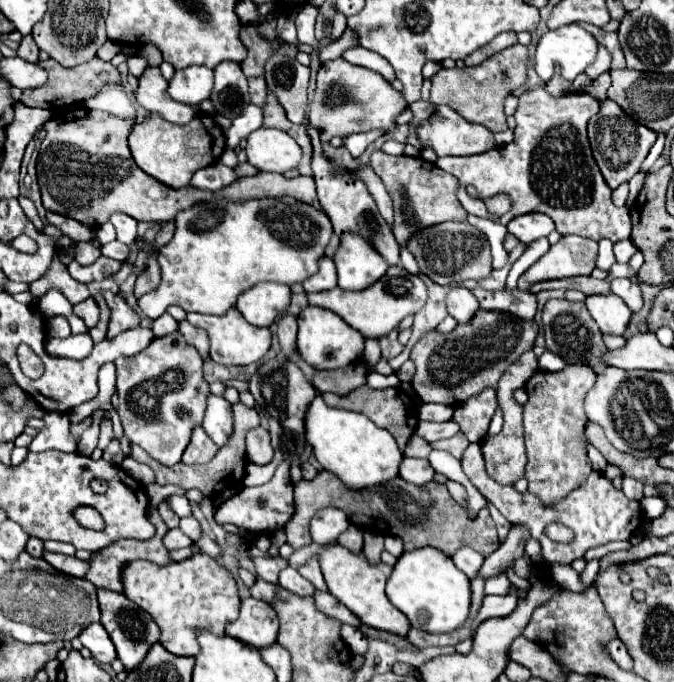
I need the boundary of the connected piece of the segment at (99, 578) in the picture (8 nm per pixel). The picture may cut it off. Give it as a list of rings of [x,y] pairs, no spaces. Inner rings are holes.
[[[156,508],[148,509],[149,520],[154,523],[158,534],[152,538],[152,540],[118,540],[114,544],[110,544],[108,548],[102,548],[98,550],[92,560],[90,560],[90,570],[86,574],[86,580],[90,580],[92,584],[96,584],[96,588],[106,588],[106,590],[116,590],[116,592],[122,592],[122,584],[120,584],[120,570],[124,564],[132,562],[132,560],[152,560],[152,562],[158,562],[160,566],[166,566],[172,562],[166,546],[162,544],[162,536],[166,534],[166,524],[160,520],[160,515]]]

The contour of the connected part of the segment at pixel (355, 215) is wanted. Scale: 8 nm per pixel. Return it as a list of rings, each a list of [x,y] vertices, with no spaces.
[[[310,126],[310,138],[312,138],[312,144],[314,144],[314,158],[312,158],[312,170],[314,170],[314,180],[316,180],[316,190],[318,190],[318,200],[320,200],[320,206],[326,210],[326,214],[330,216],[332,220],[332,226],[334,226],[334,232],[342,238],[342,234],[346,232],[356,232],[360,234],[362,238],[366,238],[384,258],[390,266],[396,266],[398,260],[400,260],[400,246],[396,244],[394,236],[392,236],[392,230],[390,226],[386,224],[386,220],[382,220],[376,204],[374,204],[374,198],[370,196],[370,192],[366,190],[366,186],[362,184],[362,180],[354,178],[354,176],[348,176],[344,172],[342,166],[334,164],[334,162],[328,162],[324,156],[322,156],[322,150],[320,150],[320,138],[318,138],[318,132]]]

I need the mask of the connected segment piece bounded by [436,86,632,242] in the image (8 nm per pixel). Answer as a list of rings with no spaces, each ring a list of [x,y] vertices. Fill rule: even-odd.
[[[534,86],[520,96],[514,140],[506,146],[496,146],[476,156],[446,156],[438,158],[436,166],[452,174],[460,182],[458,198],[466,212],[488,218],[500,224],[508,224],[512,218],[542,212],[548,214],[556,230],[562,236],[578,234],[592,240],[608,238],[612,242],[630,238],[630,210],[628,206],[614,206],[612,190],[602,180],[602,172],[592,156],[586,126],[598,112],[598,102],[590,94],[566,94],[552,98],[542,86]],[[466,186],[474,186],[478,198],[466,192]],[[498,192],[506,192],[512,198],[512,210],[500,218],[488,214],[484,200]]]

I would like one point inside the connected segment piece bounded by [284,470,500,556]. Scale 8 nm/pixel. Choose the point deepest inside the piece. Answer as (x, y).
(427, 516)

